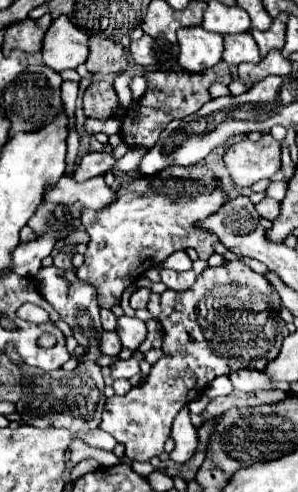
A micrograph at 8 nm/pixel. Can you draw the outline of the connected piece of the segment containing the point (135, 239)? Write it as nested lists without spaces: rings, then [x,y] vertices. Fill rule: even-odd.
[[[192,165],[192,167],[170,167],[164,171],[158,171],[156,175],[136,175],[126,177],[122,185],[116,191],[116,201],[106,205],[100,211],[82,209],[80,211],[80,223],[90,235],[86,261],[80,269],[76,269],[76,277],[84,283],[90,283],[98,293],[98,303],[104,309],[112,309],[120,303],[120,297],[124,289],[128,289],[140,275],[150,271],[152,267],[158,267],[166,257],[170,257],[174,251],[186,251],[196,249],[200,259],[208,259],[214,253],[214,245],[218,245],[218,237],[212,231],[206,231],[200,227],[204,219],[214,215],[222,209],[222,205],[228,201],[228,195],[222,191],[220,179],[212,173],[208,165]]]

